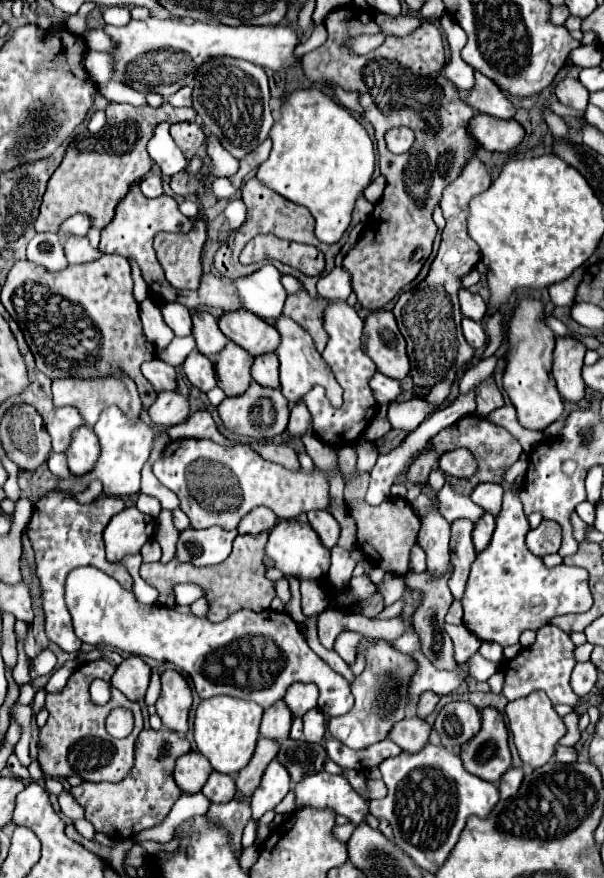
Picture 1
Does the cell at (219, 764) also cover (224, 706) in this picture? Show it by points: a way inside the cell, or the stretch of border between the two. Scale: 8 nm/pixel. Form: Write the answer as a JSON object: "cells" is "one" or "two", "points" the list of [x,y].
{"cells":"one","points":[[236,736],[235,714]]}

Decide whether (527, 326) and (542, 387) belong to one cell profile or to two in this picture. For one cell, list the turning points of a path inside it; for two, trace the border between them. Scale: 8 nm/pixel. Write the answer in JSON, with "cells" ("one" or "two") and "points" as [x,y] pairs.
{"cells":"one","points":[[527,357]]}

